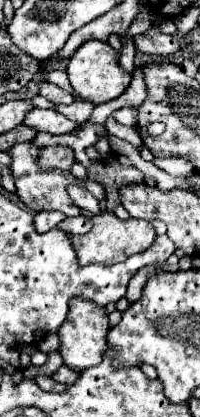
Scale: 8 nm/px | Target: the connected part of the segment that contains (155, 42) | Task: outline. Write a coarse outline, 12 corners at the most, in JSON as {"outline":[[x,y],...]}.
{"outline":[[156,27],[136,35],[136,49],[146,55],[168,57],[180,51],[174,35]]}

